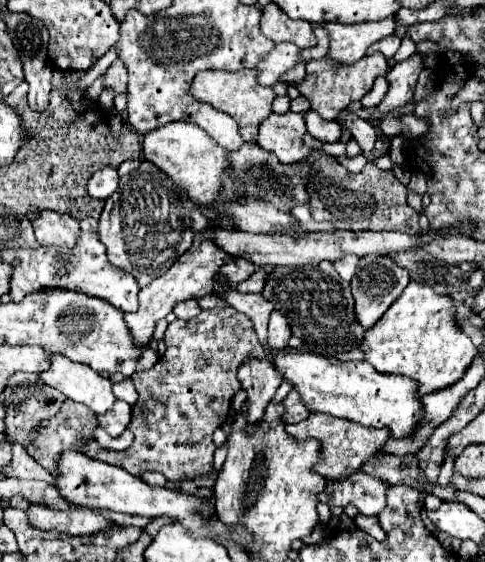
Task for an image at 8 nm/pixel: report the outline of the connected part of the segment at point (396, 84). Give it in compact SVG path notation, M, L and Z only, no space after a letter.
M421 53L411 55L407 61L399 61L393 69L389 69L389 91L385 99L379 103L379 109L383 113L389 113L395 107L407 105L413 99L415 83L419 79L419 73L425 69L425 57Z

